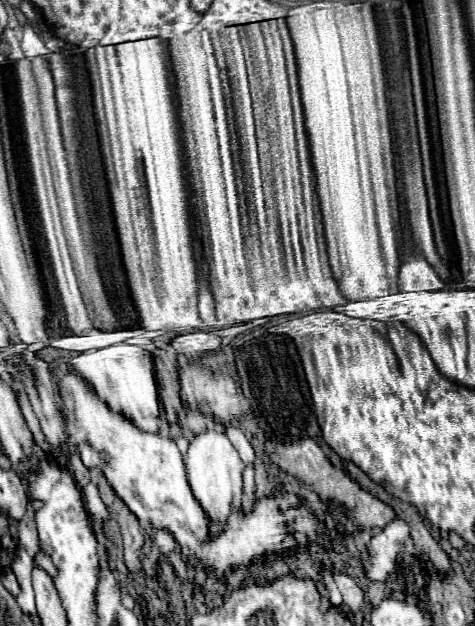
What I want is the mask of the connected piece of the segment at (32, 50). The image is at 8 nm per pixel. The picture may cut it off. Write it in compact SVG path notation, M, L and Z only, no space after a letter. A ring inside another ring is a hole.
M26 23L22 27L22 39L20 39L20 47L24 51L26 57L38 57L38 55L48 55L48 47L44 45L42 39L38 39L36 31Z

